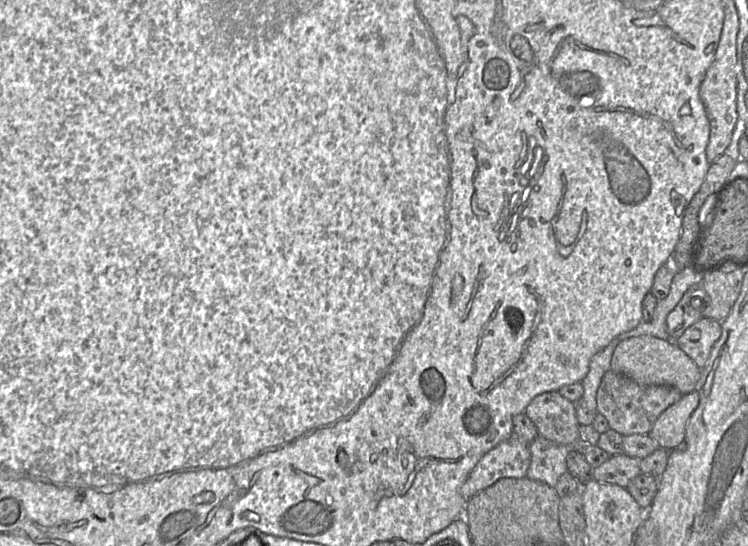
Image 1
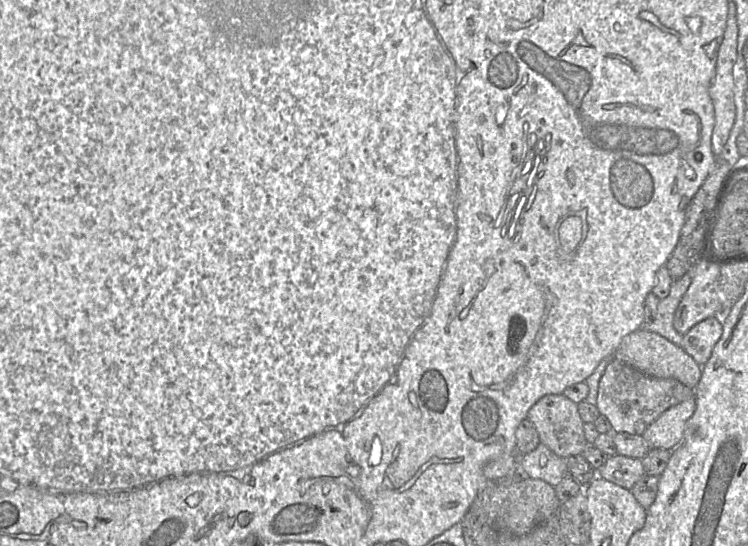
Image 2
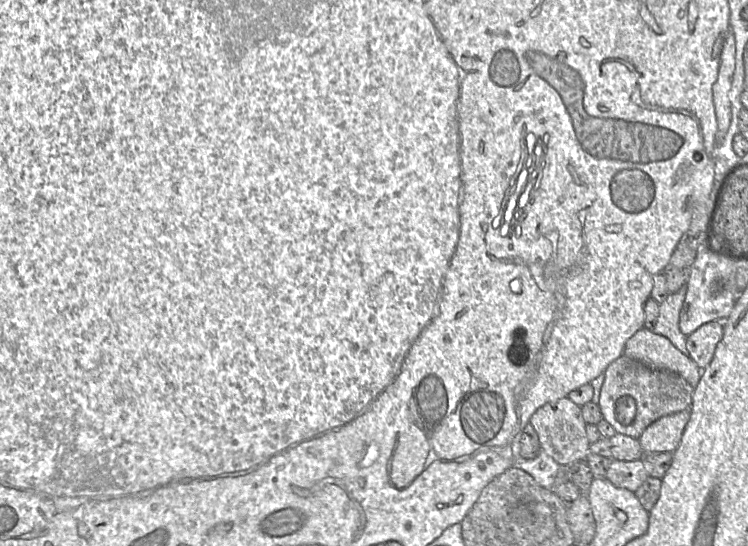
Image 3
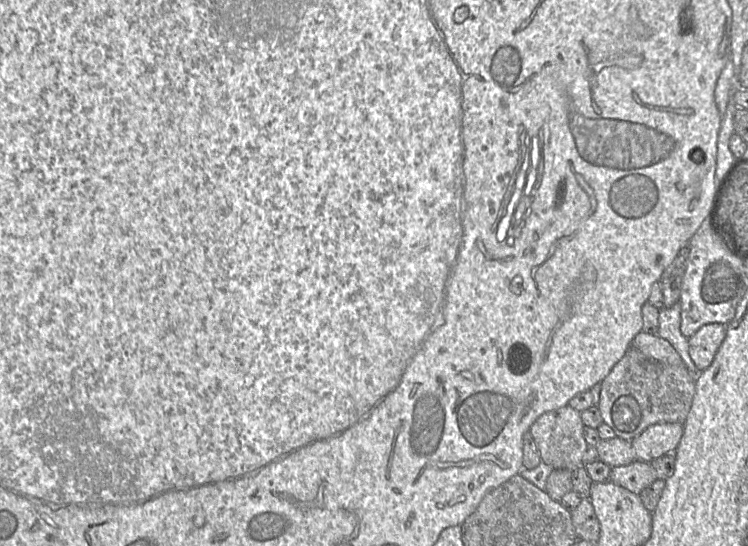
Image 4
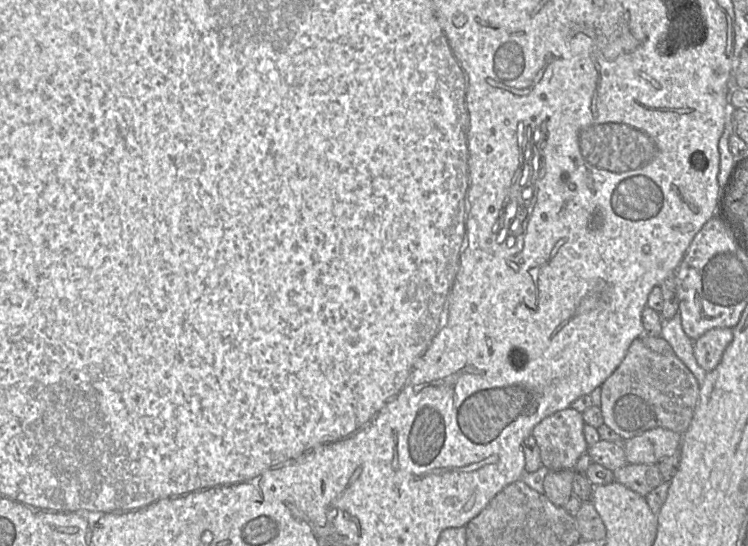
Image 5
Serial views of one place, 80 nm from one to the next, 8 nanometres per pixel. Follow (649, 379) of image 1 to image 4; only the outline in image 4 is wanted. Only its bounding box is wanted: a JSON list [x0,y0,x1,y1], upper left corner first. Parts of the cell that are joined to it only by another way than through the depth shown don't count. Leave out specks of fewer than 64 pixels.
[631,331,685,366]

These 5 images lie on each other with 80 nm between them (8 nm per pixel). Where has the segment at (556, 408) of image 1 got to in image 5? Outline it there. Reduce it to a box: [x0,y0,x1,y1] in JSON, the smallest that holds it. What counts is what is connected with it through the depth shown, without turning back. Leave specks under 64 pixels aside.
[531,407,588,471]

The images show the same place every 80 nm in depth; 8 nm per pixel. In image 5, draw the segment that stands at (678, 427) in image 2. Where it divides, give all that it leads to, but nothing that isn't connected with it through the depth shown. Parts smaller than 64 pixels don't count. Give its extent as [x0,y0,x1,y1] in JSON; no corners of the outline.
[623,428,682,464]

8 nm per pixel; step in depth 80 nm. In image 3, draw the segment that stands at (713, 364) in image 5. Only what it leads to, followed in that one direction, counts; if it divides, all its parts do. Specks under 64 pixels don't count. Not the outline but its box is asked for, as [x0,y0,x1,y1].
[686,321,723,369]

